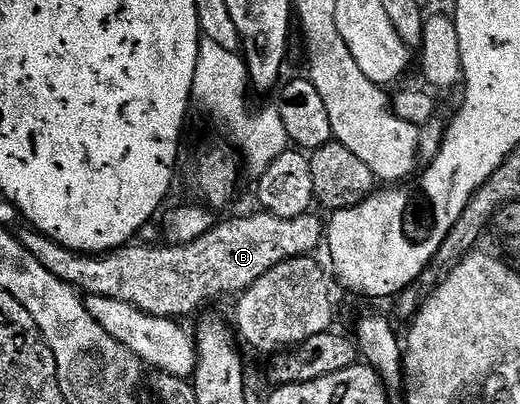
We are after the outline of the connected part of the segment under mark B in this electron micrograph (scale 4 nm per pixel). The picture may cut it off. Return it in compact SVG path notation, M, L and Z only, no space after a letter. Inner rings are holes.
M260 213L261 215L245 215L242 219L229 219L226 223L218 222L212 229L203 237L199 237L195 241L190 243L178 243L176 245L160 245L161 247L153 247L157 245L143 245L147 247L137 247L138 245L126 245L119 247L115 251L106 251L104 253L78 253L67 249L63 245L59 245L55 240L48 239L45 235L42 235L39 231L32 229L25 229L25 232L20 232L19 238L23 249L27 249L27 253L31 253L31 257L35 257L35 261L39 261L39 265L43 265L43 269L47 269L47 273L55 273L55 277L59 277L63 282L72 285L74 288L80 289L88 296L98 295L99 297L111 297L115 301L127 301L127 305L135 305L139 309L143 309L147 313L152 315L158 315L164 319L176 319L180 320L181 315L193 315L200 309L204 303L209 303L212 299L217 299L220 295L233 295L236 296L242 291L246 291L252 283L259 281L259 277L263 277L263 273L267 273L271 269L275 269L275 265L279 265L283 261L288 259L300 259L302 257L309 257L314 254L313 250L317 246L322 246L323 240L327 235L327 227L317 216L317 213L310 213L308 215L300 215L299 217L291 217L290 219L284 219L283 217L275 217L268 213Z

